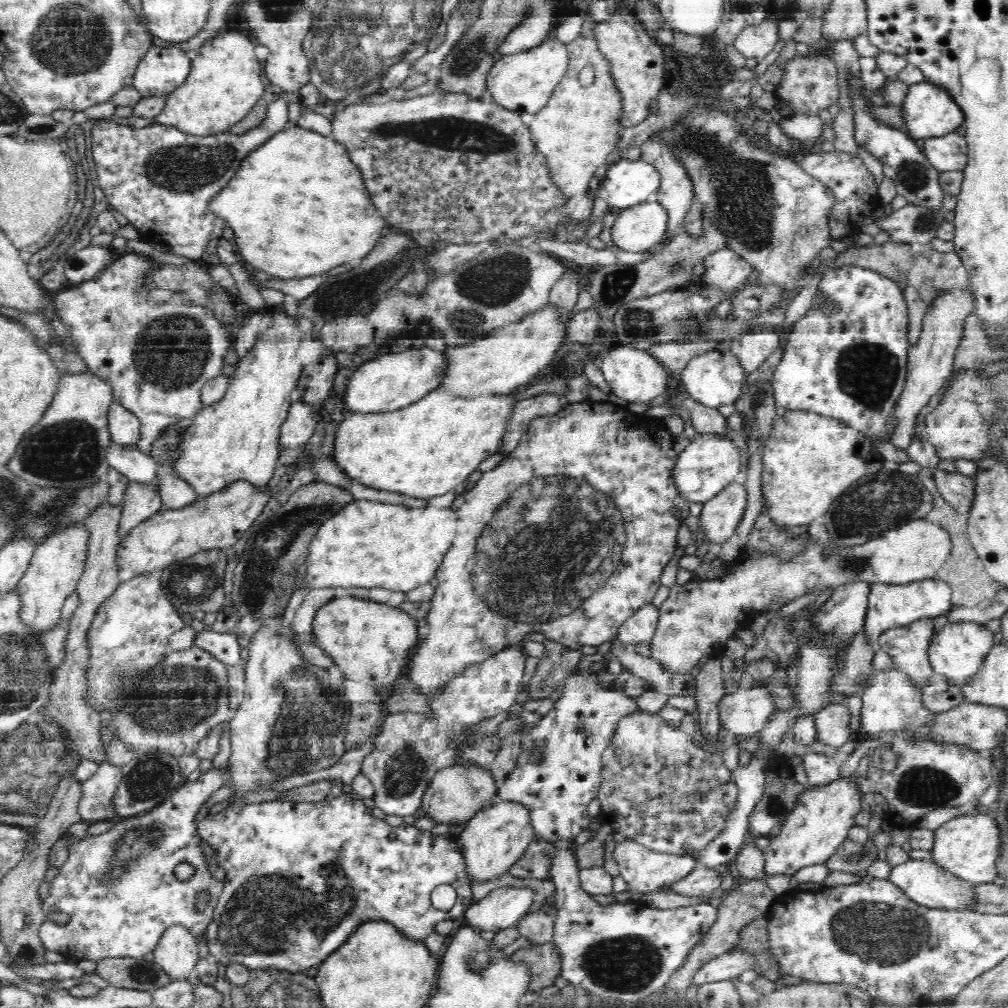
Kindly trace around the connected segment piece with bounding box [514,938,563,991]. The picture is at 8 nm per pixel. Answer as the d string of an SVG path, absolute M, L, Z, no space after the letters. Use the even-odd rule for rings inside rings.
M553 938L542 944L528 945L515 951L519 960L531 963L532 975L529 990L538 991L546 986L554 985L554 980L561 975L563 953Z

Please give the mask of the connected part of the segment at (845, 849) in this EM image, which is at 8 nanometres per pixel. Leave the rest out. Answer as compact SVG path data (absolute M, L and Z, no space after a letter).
M848 836L836 849L836 852L826 860L826 866L830 870L838 870L838 872L868 871L870 865L878 860L878 855L876 856L874 850L866 848L864 844L865 842L856 842Z

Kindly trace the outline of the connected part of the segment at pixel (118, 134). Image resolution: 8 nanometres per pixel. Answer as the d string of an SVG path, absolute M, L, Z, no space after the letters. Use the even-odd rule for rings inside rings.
M280 96L271 98L266 120L243 134L190 136L155 122L146 128L133 128L130 125L120 126L115 119L100 120L92 128L92 149L100 188L109 209L114 208L126 216L128 222L137 229L139 240L167 245L174 254L200 260L208 242L222 237L226 226L229 226L226 219L212 209L212 203L232 182L234 174L243 164L242 160L289 126L288 102Z

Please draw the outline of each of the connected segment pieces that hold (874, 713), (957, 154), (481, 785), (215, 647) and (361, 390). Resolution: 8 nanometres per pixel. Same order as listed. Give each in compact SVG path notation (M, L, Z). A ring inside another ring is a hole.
M897 669L877 673L868 688L861 693L861 730L876 735L882 731L906 729L913 732L928 722L928 716L933 715L923 701L923 691L910 681L910 678Z
M952 132L921 141L923 154L939 172L964 171L968 165L968 142L964 136Z
M450 767L432 779L424 795L422 810L428 819L440 826L465 826L476 814L496 804L498 784L488 770L478 767Z
M202 631L196 638L196 644L210 652L214 657L228 661L235 665L242 662L242 649L238 644L237 633L220 633L215 631Z
M426 345L415 350L405 346L388 354L378 354L364 362L349 380L346 409L349 412L388 412L406 408L442 386L450 371L450 362L450 352L446 348L433 350Z

